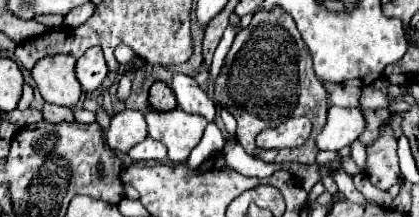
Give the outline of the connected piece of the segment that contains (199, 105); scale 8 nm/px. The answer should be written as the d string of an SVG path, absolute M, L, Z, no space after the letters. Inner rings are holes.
M174 74L174 80L170 88L176 94L178 108L190 114L200 114L208 122L214 120L216 116L216 104L214 100L198 86L198 82L186 74Z

